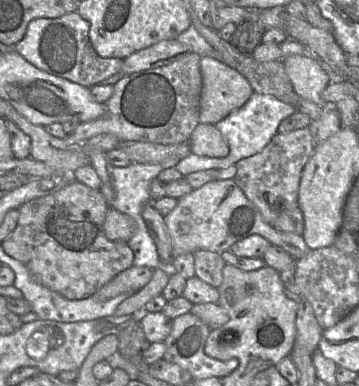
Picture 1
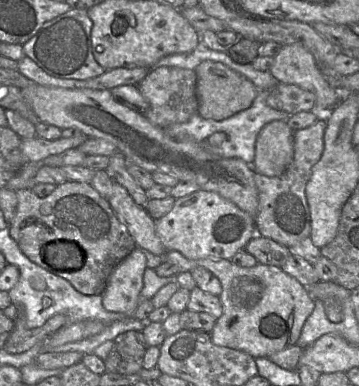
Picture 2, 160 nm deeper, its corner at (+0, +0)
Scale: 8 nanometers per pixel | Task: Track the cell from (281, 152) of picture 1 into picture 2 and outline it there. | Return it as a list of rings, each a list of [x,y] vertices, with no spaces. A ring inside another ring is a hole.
[[[321,116],[313,125],[294,132],[293,159],[281,175],[269,177],[254,172],[259,202],[255,216],[257,235],[270,238],[286,247],[310,236],[310,212],[305,187],[313,167],[322,156],[325,130],[326,116]]]

